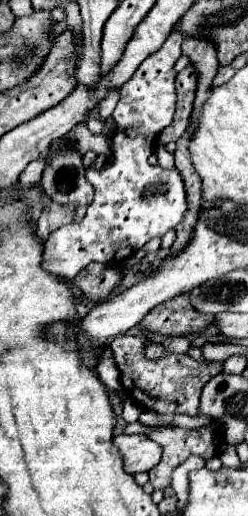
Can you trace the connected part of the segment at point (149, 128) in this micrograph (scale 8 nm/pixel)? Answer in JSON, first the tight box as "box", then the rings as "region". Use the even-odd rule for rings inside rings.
{"box":[45,32,187,280],"region":[[[173,32],[161,50],[143,60],[133,78],[121,86],[119,104],[113,112],[115,130],[109,136],[111,162],[103,170],[87,172],[87,180],[95,188],[95,198],[87,206],[87,214],[81,222],[61,226],[47,238],[45,270],[73,280],[77,272],[93,262],[107,264],[113,260],[125,260],[135,250],[143,248],[151,238],[163,236],[167,230],[181,222],[187,210],[187,200],[179,172],[163,170],[147,162],[147,156],[153,152],[155,138],[165,126],[173,122],[177,94],[177,74],[173,66],[181,56],[181,42],[181,32]],[[147,110],[153,110],[151,116],[147,116]]]}

